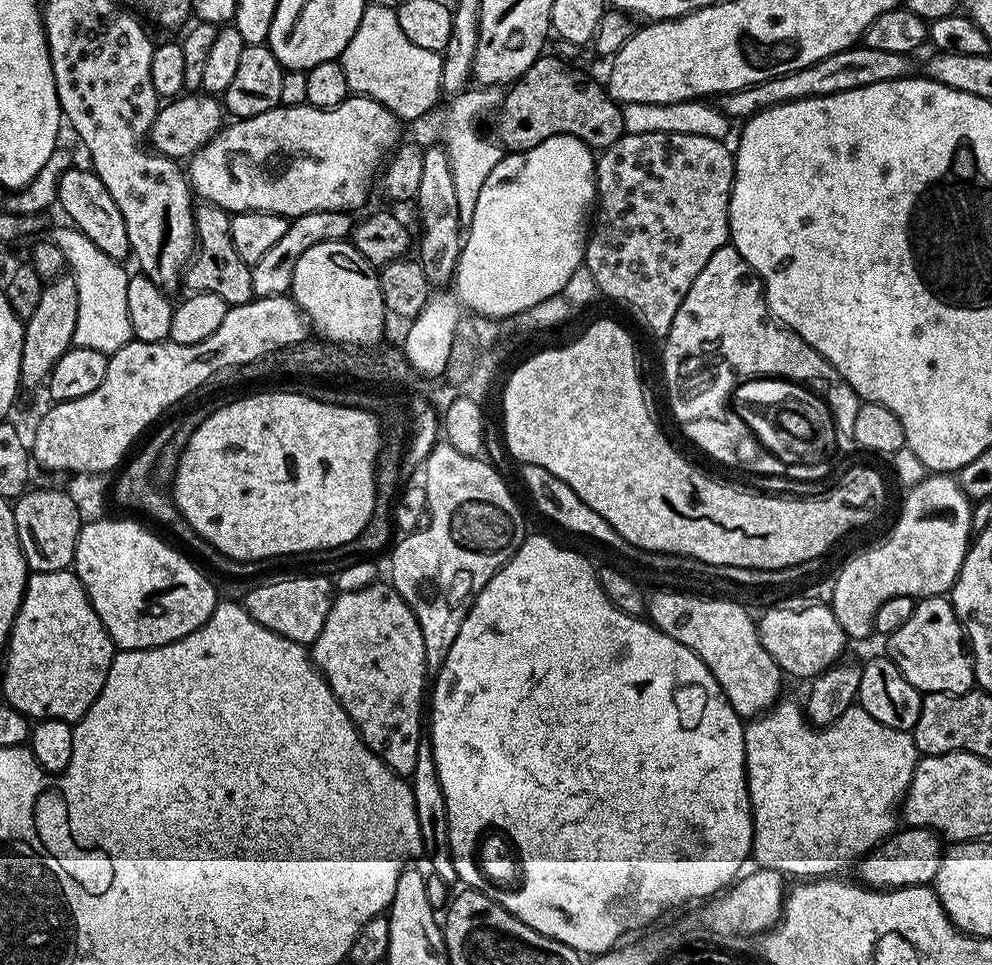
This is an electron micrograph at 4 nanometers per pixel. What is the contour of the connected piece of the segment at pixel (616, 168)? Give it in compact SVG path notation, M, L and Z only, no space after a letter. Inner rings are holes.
M646 133L646 134L625 134L618 138L609 148L599 153L596 162L596 200L598 203L594 208L594 223L590 228L590 235L584 245L583 267L594 274L594 282L601 293L604 292L612 300L621 300L629 304L642 319L648 323L648 328L657 338L667 336L670 326L674 322L674 314L678 314L678 306L690 294L690 286L694 286L694 278L702 274L706 262L710 262L710 254L714 250L725 247L729 243L728 235L728 207L730 206L730 194L732 183L736 173L736 161L731 147L726 146L723 139L715 140L712 137L695 136L684 133Z

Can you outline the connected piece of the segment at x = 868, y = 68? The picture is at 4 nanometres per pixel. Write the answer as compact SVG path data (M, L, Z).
M853 46L838 50L838 54L830 54L830 58L822 58L822 62L814 62L814 66L806 66L802 70L782 74L778 78L770 78L749 88L723 93L719 97L718 107L730 121L743 122L762 110L786 102L829 96L846 90L858 90L862 86L874 86L874 82L890 82L911 77L912 60L913 57L909 54L893 54L891 50Z

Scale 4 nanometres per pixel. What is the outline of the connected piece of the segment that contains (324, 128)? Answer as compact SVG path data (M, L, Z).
M349 95L337 108L313 108L311 104L299 104L293 108L281 106L266 110L266 114L258 114L254 118L245 120L233 119L231 123L220 129L220 132L206 146L202 146L187 161L186 175L190 181L190 187L201 201L213 204L224 209L229 214L237 212L273 212L279 216L295 218L302 214L310 214L314 210L338 210L348 212L352 208L360 208L368 200L368 191L372 188L372 179L377 179L386 157L397 147L401 139L401 121L386 106L382 106L377 100L371 100L368 96Z

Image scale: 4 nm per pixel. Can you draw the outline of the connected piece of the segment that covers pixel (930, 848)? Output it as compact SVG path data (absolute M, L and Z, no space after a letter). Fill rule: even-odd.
M901 827L893 832L884 843L879 844L874 851L867 852L866 855L860 857L858 861L859 883L881 890L931 885L938 874L938 866L942 866L945 851L942 837L934 829Z

